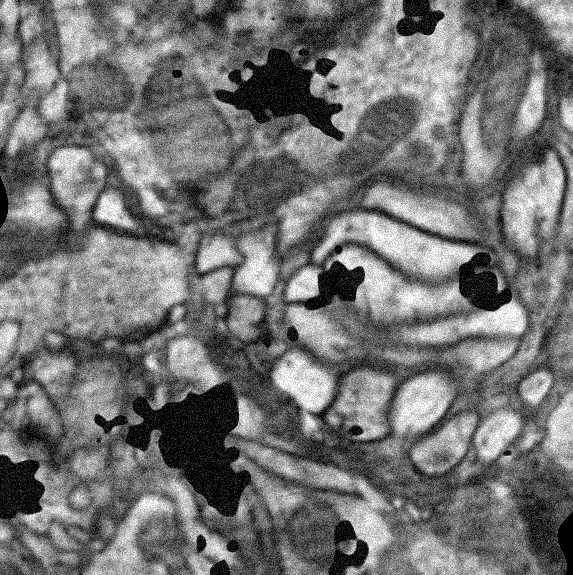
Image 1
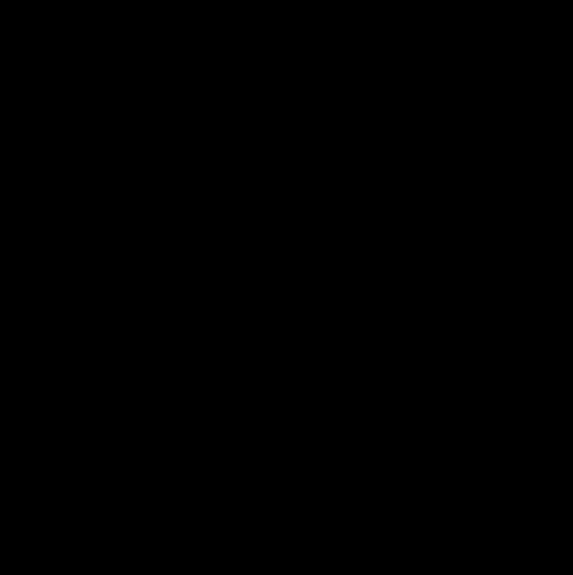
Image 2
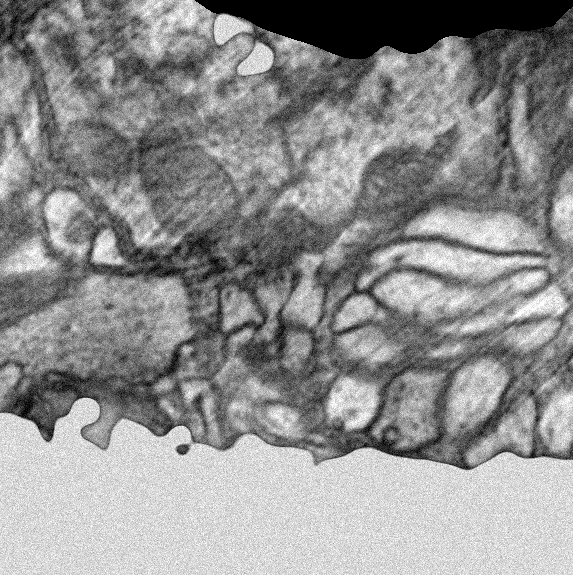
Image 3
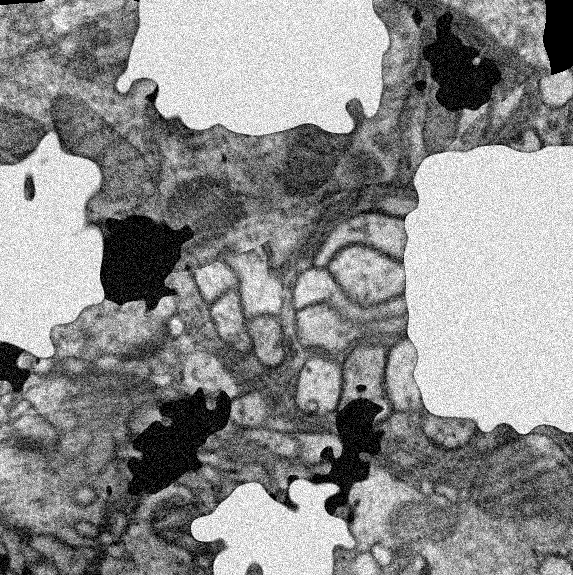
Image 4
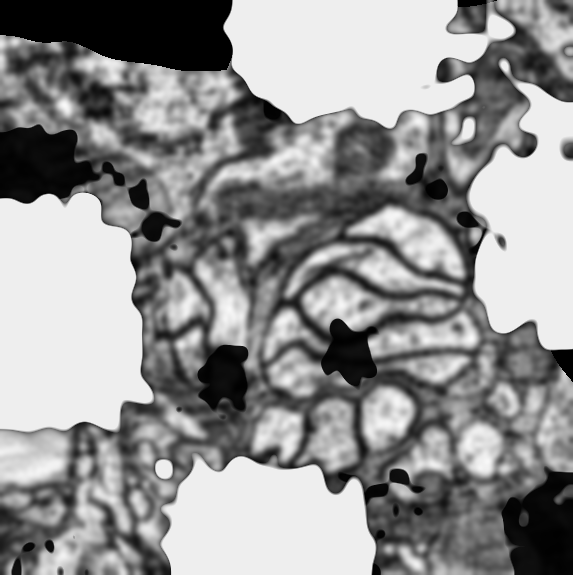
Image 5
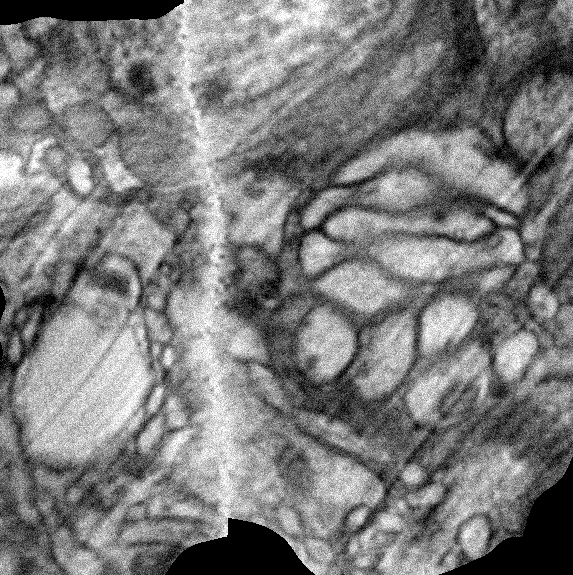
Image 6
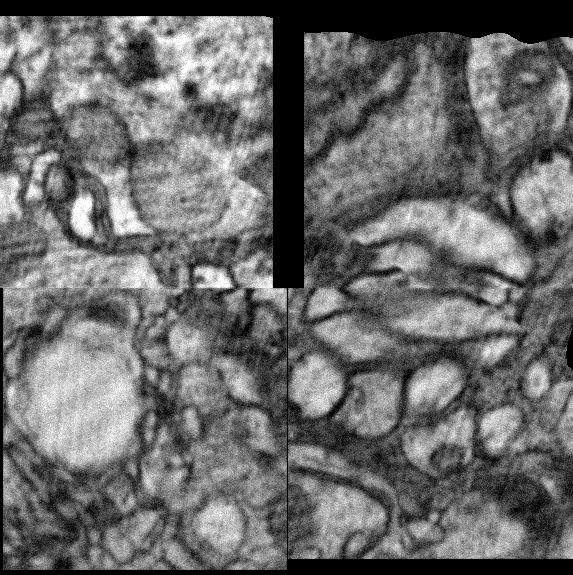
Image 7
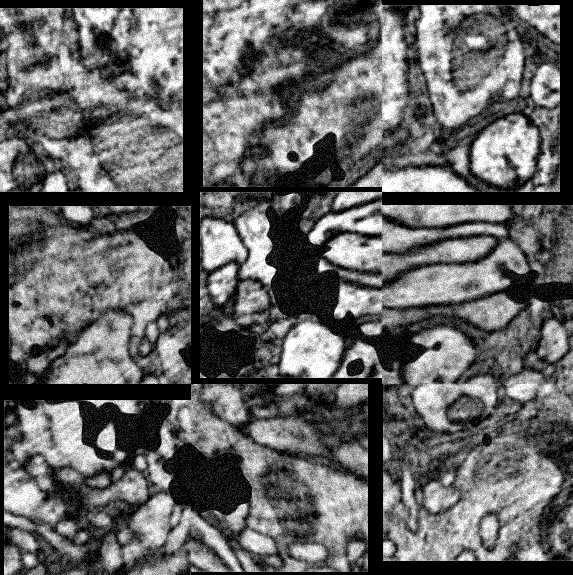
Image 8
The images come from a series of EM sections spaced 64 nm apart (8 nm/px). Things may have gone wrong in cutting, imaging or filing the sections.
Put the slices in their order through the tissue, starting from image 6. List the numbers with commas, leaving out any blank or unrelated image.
6, 7, 8, 5, 3, 1, 4

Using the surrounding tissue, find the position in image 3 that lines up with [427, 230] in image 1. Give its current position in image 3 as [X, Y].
[484, 249]

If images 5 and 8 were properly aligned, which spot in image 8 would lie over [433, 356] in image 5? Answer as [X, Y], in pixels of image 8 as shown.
[486, 304]

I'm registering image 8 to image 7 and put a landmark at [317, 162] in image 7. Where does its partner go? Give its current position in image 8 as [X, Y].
[290, 122]

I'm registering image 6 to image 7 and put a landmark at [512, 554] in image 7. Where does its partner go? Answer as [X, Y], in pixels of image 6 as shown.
[524, 495]

